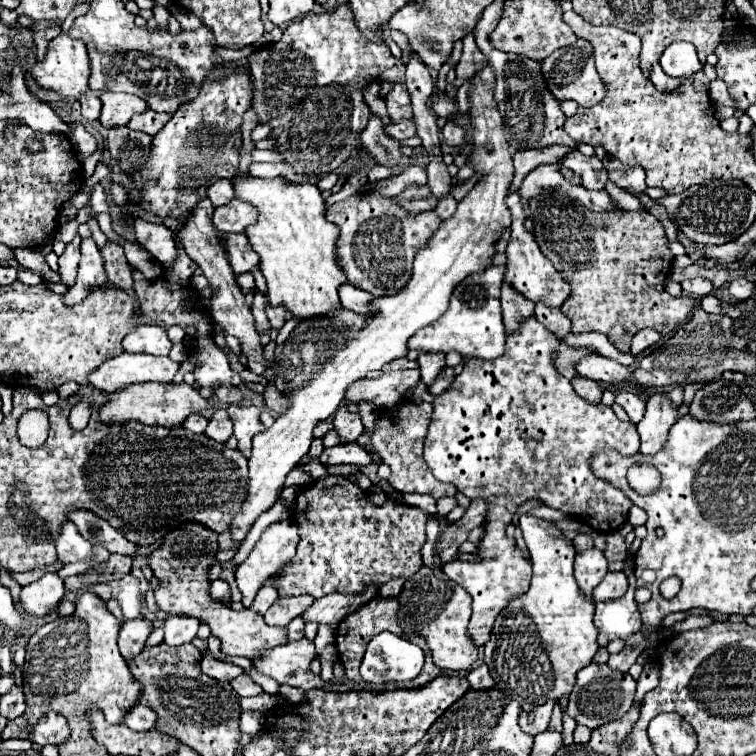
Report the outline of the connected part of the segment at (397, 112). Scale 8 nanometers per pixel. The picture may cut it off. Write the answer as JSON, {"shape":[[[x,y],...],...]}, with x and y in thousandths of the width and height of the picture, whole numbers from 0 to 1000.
{"shape":[[[519,108],[519,116],[513,127],[508,130],[513,140],[513,153],[519,161],[526,161],[532,156],[545,156],[545,140],[542,140],[542,124],[534,111]]]}

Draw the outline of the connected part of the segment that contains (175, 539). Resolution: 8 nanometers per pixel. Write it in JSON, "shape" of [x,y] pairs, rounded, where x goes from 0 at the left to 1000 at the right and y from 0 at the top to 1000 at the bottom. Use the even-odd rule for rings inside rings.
{"shape":[[[262,693],[262,696],[238,696],[238,701],[228,701],[228,709],[220,709],[220,717],[214,717],[212,725],[201,728],[193,735],[193,743],[201,751],[204,765],[209,765],[204,791],[212,807],[228,815],[257,815],[267,825],[275,825],[280,839],[294,849],[294,862],[304,868],[336,870],[347,860],[378,852],[378,831],[354,828],[341,810],[331,804],[312,810],[278,788],[280,767],[275,765],[275,757],[278,749],[288,743],[283,738],[286,730],[288,730],[288,706]]]}

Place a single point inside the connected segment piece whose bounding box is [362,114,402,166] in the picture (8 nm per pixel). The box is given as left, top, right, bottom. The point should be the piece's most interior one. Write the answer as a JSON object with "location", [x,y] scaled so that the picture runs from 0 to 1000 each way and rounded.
{"location":[511,198]}

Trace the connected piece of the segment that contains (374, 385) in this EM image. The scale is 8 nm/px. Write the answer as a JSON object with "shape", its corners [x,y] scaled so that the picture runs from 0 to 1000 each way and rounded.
{"shape":[[[556,487],[548,489],[524,489],[505,495],[495,503],[474,503],[458,516],[458,529],[476,532],[487,529],[497,534],[500,540],[513,540],[534,526],[540,513],[550,511],[556,505]]]}

